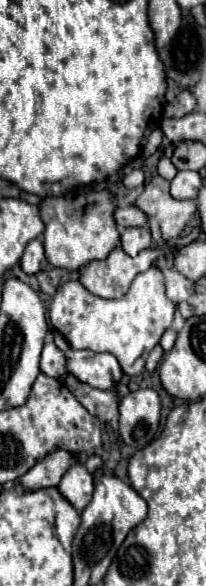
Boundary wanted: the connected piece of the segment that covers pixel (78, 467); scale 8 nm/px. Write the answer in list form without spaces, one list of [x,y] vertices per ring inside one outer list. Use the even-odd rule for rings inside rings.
[[[75,463],[69,467],[69,471],[63,475],[61,483],[57,485],[61,495],[77,509],[81,511],[93,497],[93,475],[85,469],[83,463]]]

